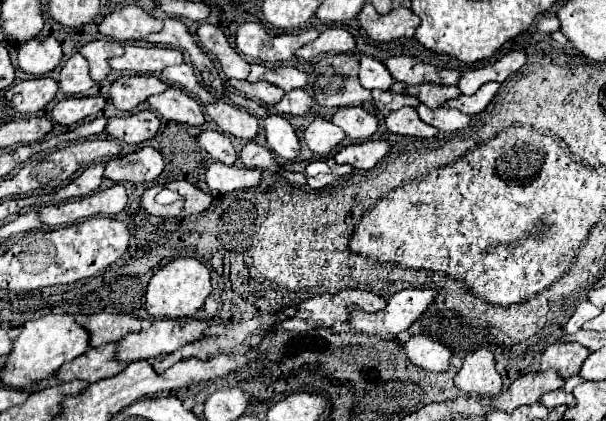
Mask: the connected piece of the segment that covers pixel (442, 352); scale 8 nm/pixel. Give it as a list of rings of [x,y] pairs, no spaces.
[[[412,336],[402,342],[402,348],[408,354],[410,362],[424,370],[446,372],[450,368],[452,352],[446,346],[430,340],[428,336]]]

